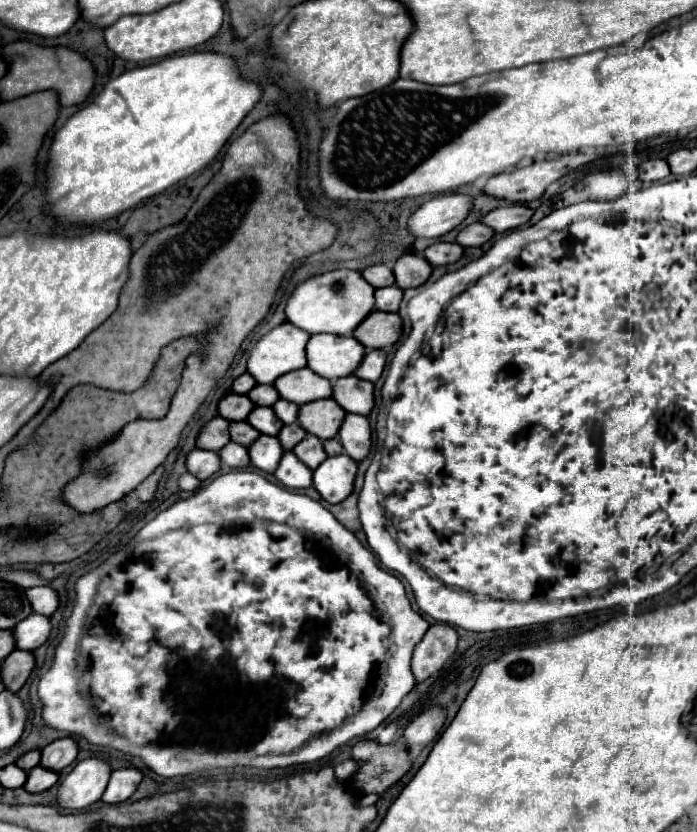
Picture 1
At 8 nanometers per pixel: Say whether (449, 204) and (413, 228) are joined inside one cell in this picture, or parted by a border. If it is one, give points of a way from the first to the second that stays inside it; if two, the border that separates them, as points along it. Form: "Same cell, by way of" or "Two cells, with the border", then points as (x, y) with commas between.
Same cell, by way of (431, 213)

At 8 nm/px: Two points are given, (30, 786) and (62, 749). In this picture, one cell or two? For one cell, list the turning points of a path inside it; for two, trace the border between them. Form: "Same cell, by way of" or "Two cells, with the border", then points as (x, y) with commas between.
Two cells, with the border (40, 764), (42, 767), (44, 767), (44, 769), (48, 769), (48, 771), (53, 771), (54, 773), (58, 774)

